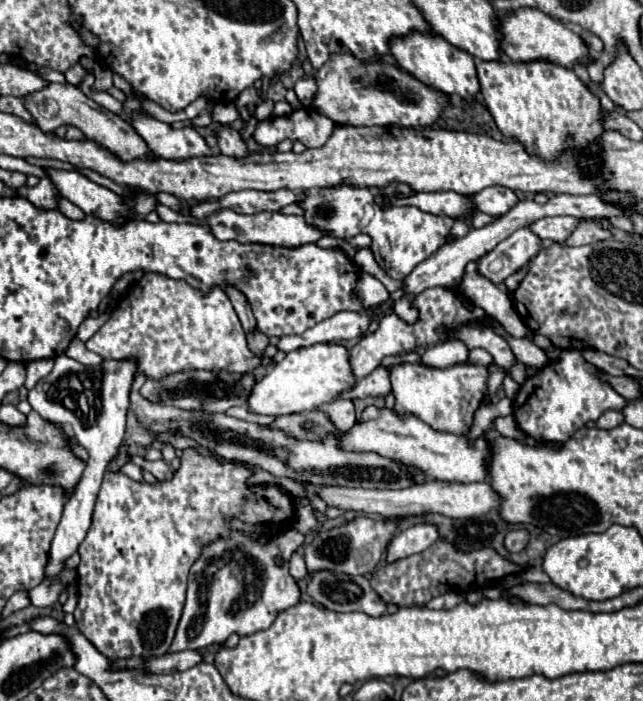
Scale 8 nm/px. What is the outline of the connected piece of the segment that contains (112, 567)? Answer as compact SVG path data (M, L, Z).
M187 448L183 452L181 470L175 470L169 480L157 480L155 484L135 482L129 476L111 470L105 472L93 512L93 524L87 532L87 538L79 546L79 604L73 614L81 634L103 656L109 660L133 656L147 660L169 652L185 604L189 570L201 558L205 546L217 538L231 536L231 518L247 524L263 524L275 532L293 526L295 504L281 490L281 486L271 482L249 486L249 476L253 476L253 470L219 460L215 456L199 454L195 448Z

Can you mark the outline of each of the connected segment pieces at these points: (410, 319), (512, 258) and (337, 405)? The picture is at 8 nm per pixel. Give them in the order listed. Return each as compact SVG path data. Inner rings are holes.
M401 296L401 298L397 298L397 300L393 302L393 312L395 312L401 320L405 320L407 324L415 324L415 322L419 320L419 310L411 304L411 300L409 300L407 296Z
M519 228L509 238L499 242L491 252L481 256L477 260L477 270L481 276L485 276L487 280L499 286L511 274L521 270L539 252L539 248L541 248L541 240L537 240L537 236L533 236L533 232L529 232L527 228ZM495 260L501 260L499 270L489 268Z
M333 400L331 404L325 406L325 412L331 418L331 422L335 424L335 428L341 432L347 432L357 422L351 400Z

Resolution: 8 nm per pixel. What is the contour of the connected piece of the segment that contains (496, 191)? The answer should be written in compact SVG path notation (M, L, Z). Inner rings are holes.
M485 188L473 196L469 196L473 210L485 212L489 216L503 216L505 212L509 212L509 208L513 208L513 204L519 202L519 198L515 196L513 190L509 188Z

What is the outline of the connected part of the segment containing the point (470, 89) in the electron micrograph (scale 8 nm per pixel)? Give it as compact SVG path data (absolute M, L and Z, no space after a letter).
M409 36L409 40L397 40L397 44L393 44L391 54L395 56L397 64L405 72L415 76L423 84L435 90L441 90L449 98L461 96L467 104L473 104L477 92L481 90L479 80L477 80L477 70L473 64L473 56L469 56L467 52L461 52L459 48L453 48L441 36Z

